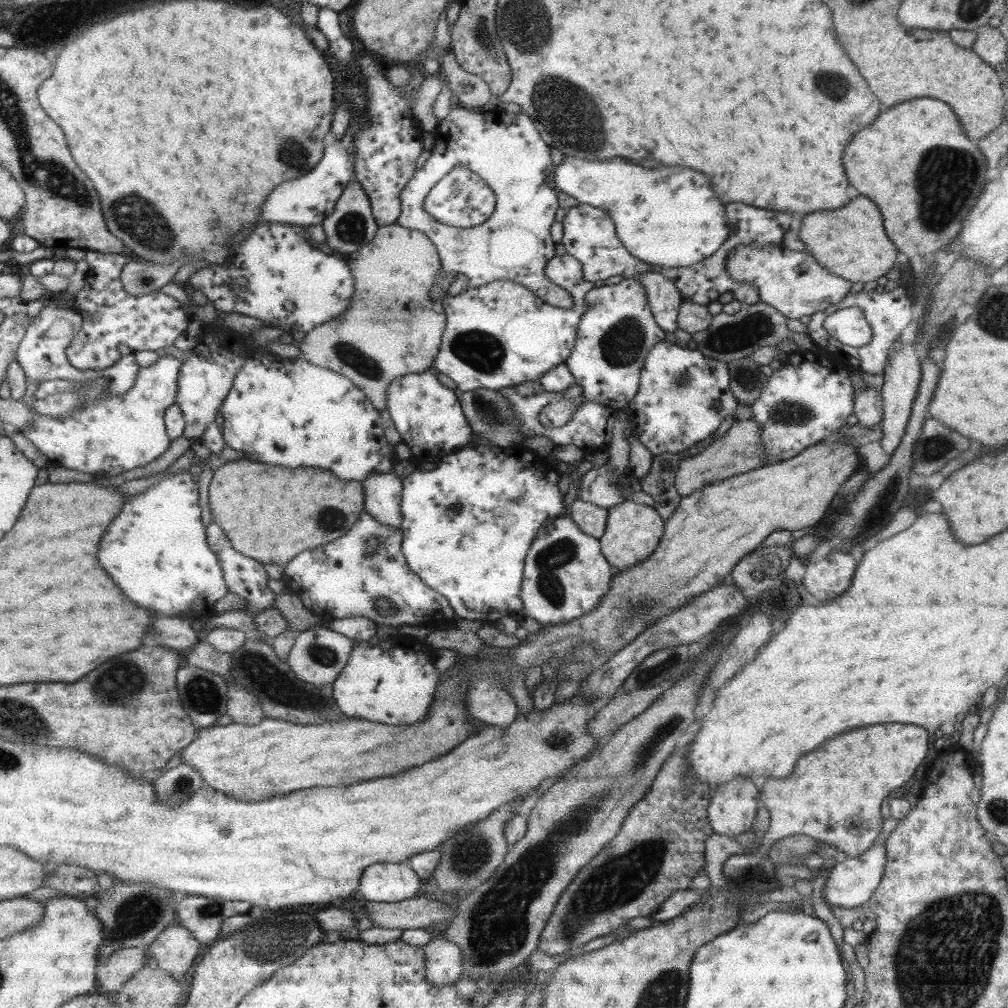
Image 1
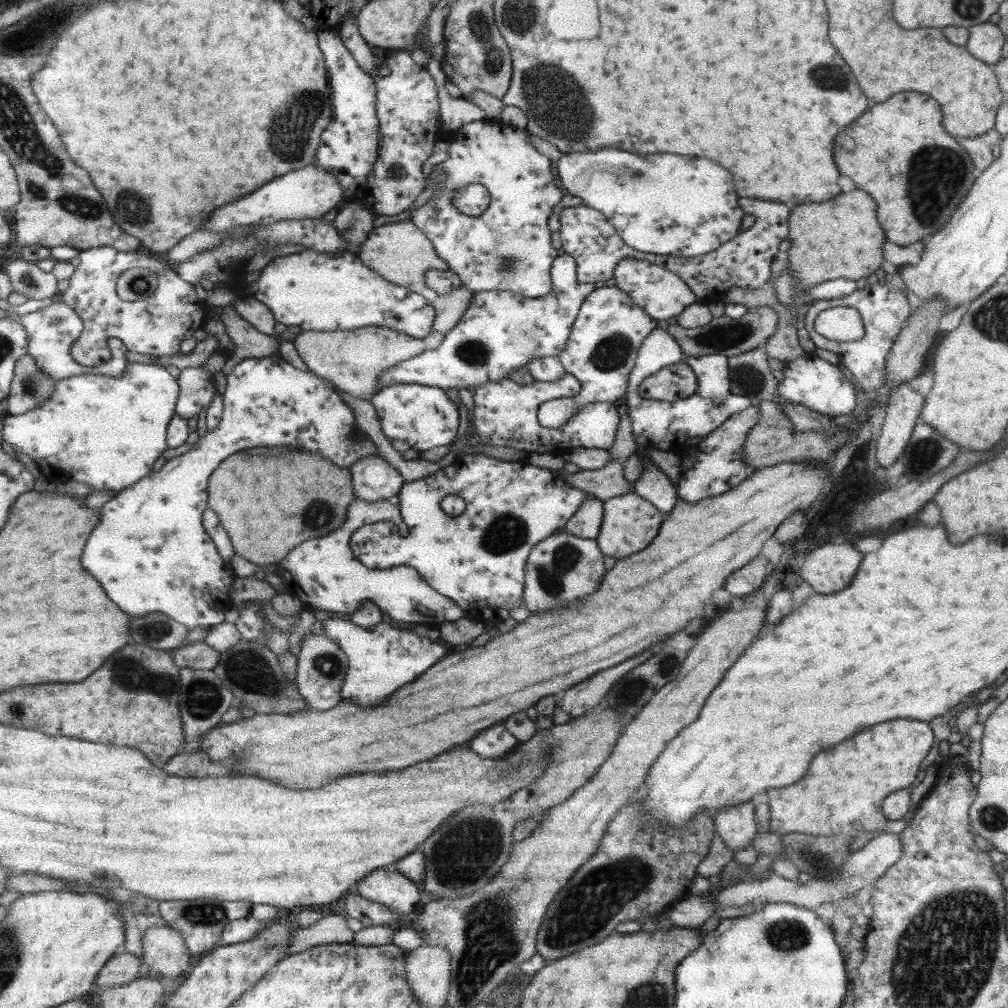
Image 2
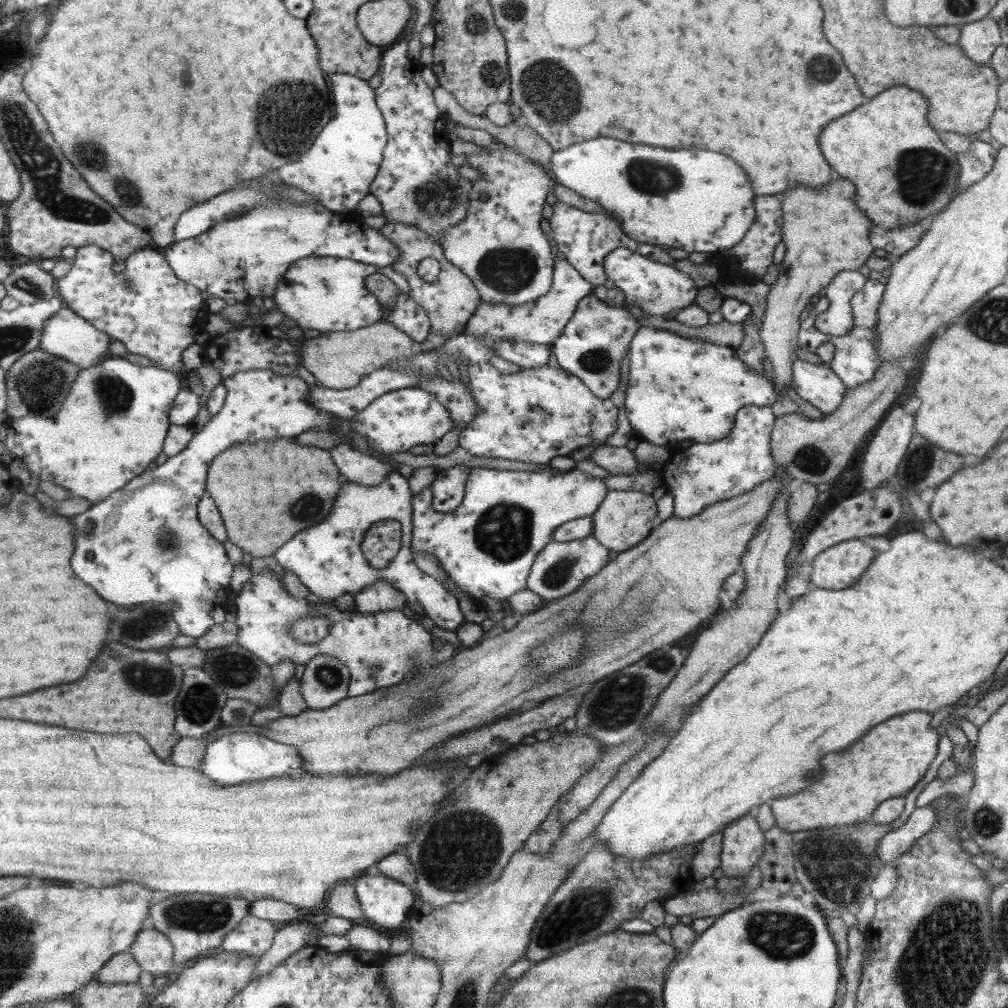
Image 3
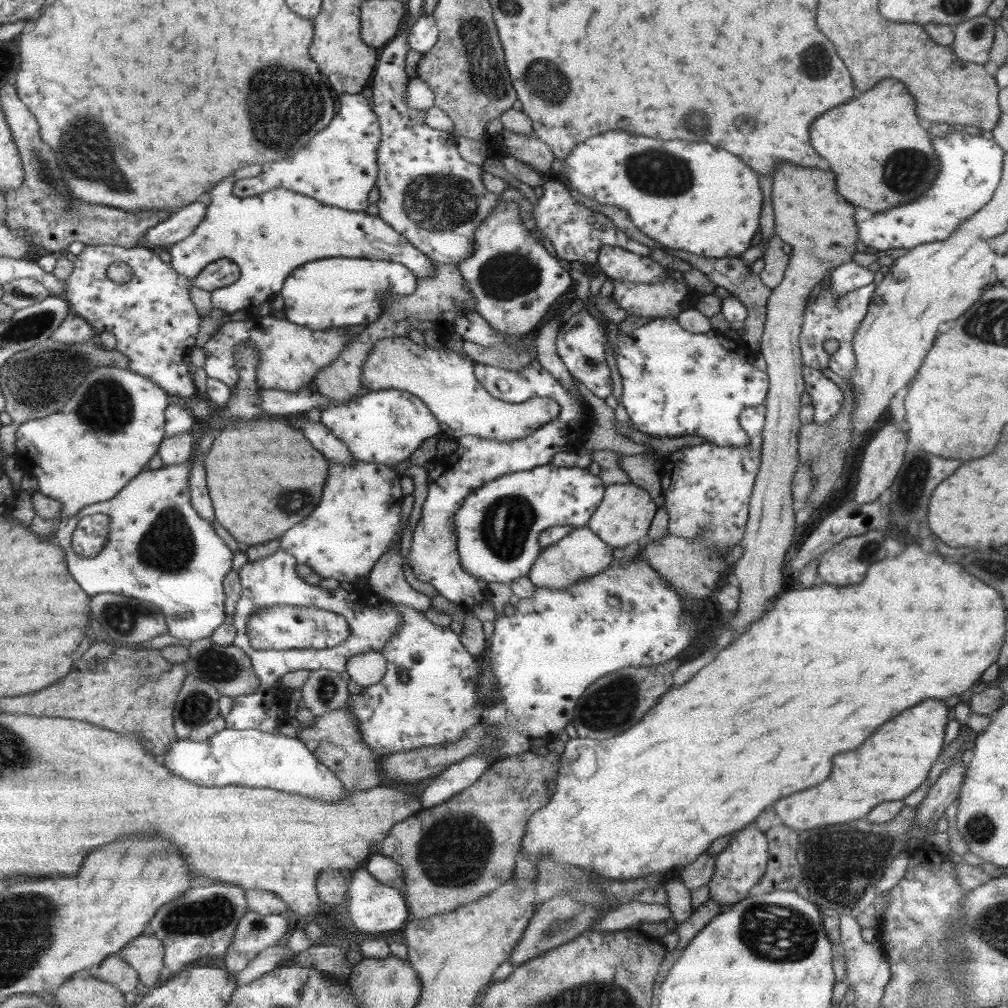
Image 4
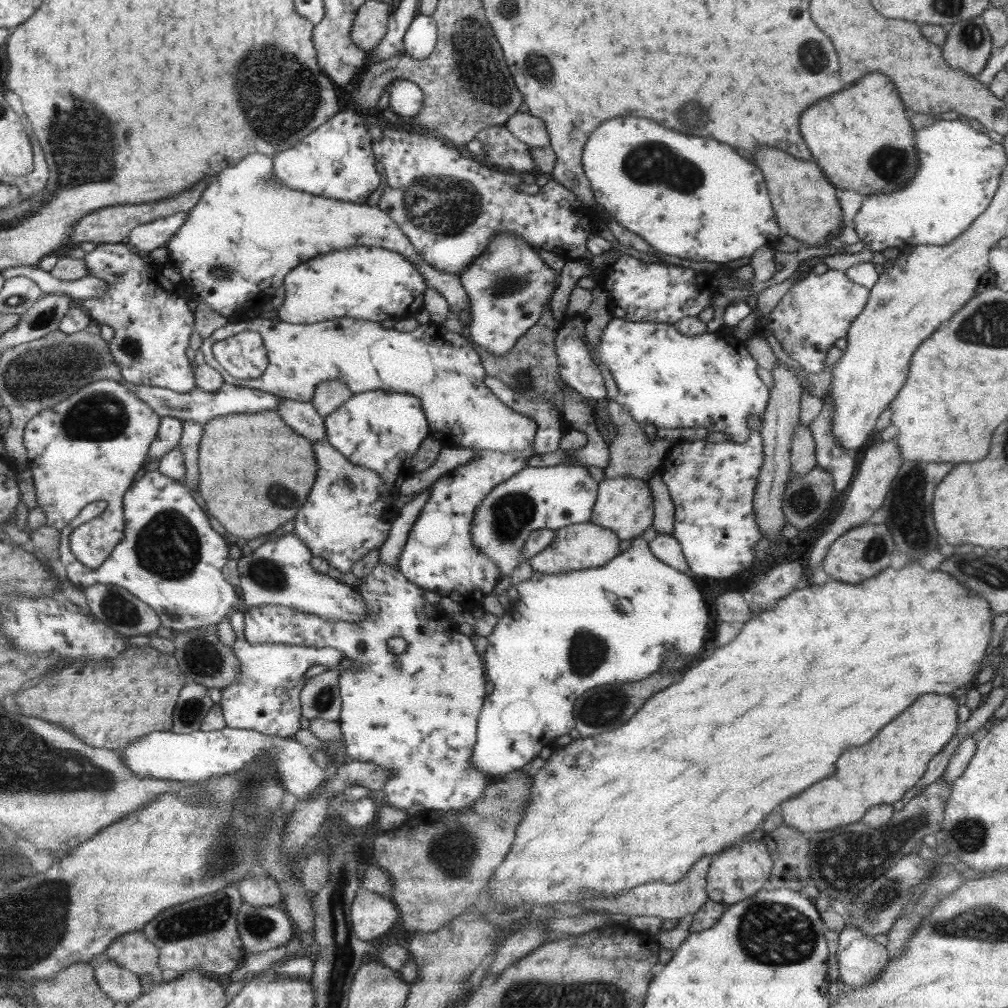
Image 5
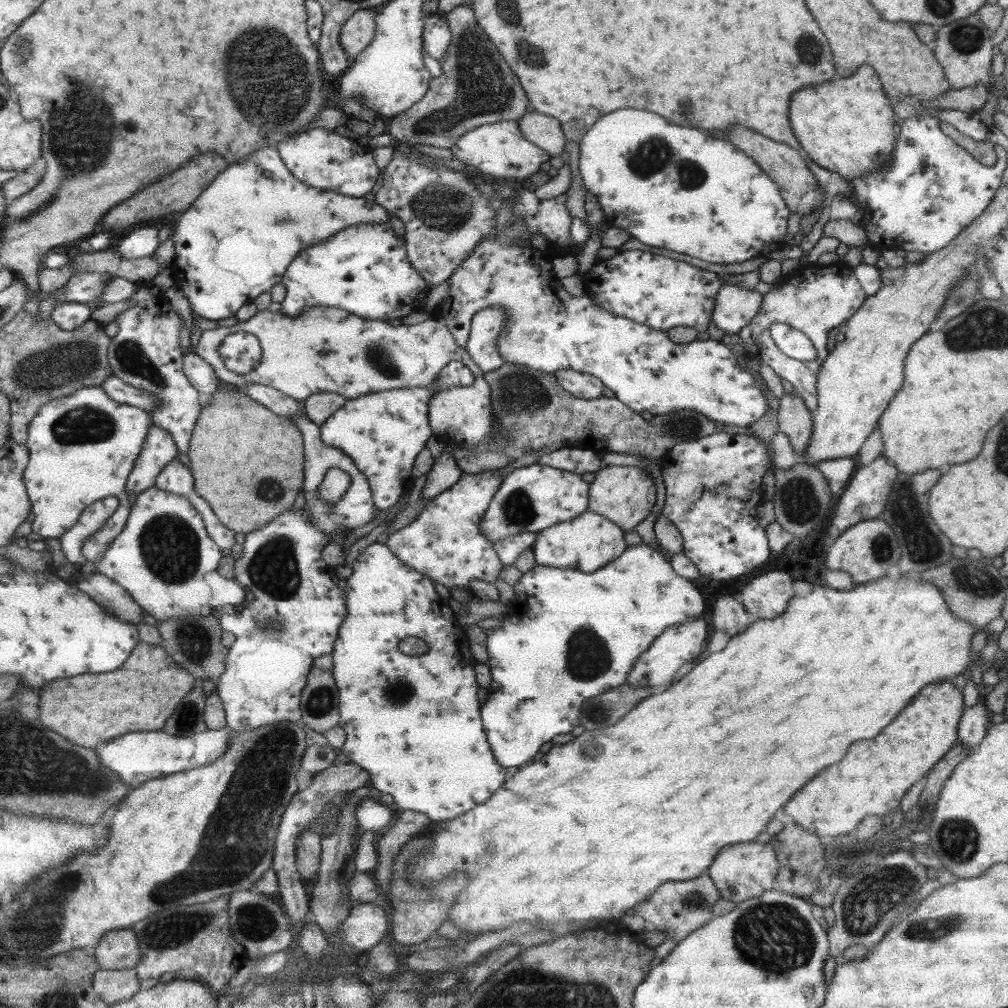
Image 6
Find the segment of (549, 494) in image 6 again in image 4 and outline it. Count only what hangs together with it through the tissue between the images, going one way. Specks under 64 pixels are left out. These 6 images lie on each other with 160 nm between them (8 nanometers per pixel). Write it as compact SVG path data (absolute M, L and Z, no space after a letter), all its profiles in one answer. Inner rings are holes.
M552 463L504 474L486 482L468 494L463 505L454 513L457 549L463 569L488 583L510 584L517 578L527 576L542 549L538 542L539 534L544 529L555 526L587 526L602 501L605 487L602 479L598 475L592 475L587 469L559 467Z

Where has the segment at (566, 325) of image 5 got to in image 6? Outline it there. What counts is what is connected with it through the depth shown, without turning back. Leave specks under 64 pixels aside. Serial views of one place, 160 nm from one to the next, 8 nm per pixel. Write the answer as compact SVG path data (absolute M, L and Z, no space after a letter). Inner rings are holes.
M560 369L555 372L558 384L575 396L586 400L602 397L605 384L595 376L572 369Z

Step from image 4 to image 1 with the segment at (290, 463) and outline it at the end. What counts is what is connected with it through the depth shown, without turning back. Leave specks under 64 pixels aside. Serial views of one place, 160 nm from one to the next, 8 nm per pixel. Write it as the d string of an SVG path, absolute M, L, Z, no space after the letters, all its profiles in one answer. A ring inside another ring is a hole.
M228 462L213 472L209 485L210 508L214 522L226 532L234 550L265 564L286 566L296 554L318 544L330 543L346 534L365 510L363 484L358 481L344 481L320 468L284 468L262 462Z

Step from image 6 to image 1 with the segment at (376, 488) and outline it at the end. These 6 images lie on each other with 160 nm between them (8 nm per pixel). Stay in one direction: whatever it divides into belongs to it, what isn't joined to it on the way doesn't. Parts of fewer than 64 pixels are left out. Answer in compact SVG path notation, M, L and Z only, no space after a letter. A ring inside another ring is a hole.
M424 371L420 374L405 374L393 380L387 388L387 408L396 430L400 433L401 442L411 452L416 462L425 461L428 457L441 458L467 446L473 438L473 430L464 416L461 404L454 395L454 389L442 384L435 372Z

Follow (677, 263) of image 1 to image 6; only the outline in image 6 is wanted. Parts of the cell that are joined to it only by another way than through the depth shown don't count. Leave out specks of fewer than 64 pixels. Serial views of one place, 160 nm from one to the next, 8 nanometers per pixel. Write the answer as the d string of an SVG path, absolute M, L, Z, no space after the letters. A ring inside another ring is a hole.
M624 108L616 110L612 114L602 116L588 132L583 134L579 141L579 170L580 176L584 181L585 187L597 198L601 209L604 211L606 223L609 227L622 228L627 230L634 239L639 240L642 244L655 246L656 248L668 248L680 254L688 254L700 260L712 264L735 264L747 260L768 256L770 252L775 253L786 245L784 239L787 234L788 216L791 211L788 210L784 199L780 196L780 191L776 183L756 164L756 161L744 152L736 150L730 142L708 136L700 130L694 128L684 128L670 124L658 114L646 112L646 110L634 110L634 108Z

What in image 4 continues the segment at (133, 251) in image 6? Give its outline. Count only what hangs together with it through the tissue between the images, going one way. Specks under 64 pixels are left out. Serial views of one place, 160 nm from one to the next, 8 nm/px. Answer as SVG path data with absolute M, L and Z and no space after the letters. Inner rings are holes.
M194 202L183 206L175 213L171 213L163 222L150 228L142 237L152 246L169 247L176 242L181 242L194 231L204 220L207 211L207 202Z

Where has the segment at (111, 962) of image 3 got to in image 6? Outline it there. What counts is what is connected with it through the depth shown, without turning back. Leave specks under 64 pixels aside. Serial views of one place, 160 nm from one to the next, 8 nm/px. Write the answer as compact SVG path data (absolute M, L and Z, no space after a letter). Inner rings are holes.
M99 968L93 977L93 987L101 999L110 1006L132 998L140 989L135 968L128 970Z

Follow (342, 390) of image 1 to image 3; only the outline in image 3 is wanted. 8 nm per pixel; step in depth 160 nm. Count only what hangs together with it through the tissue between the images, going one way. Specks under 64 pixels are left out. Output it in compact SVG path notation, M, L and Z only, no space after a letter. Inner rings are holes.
M266 369L240 370L231 377L223 378L222 383L227 390L223 407L203 429L193 434L192 440L180 454L168 457L154 469L146 469L103 502L91 505L82 514L70 518L76 546L72 570L82 582L92 586L104 600L120 606L162 602L169 607L180 632L195 639L206 634L211 626L224 622L226 612L232 609L229 593L234 566L222 542L208 534L197 517L197 504L204 494L210 463L218 454L230 448L232 442L254 443L271 438L294 438L312 428L330 431L340 421L332 413L321 411L309 403L309 387L312 386L300 374L280 377ZM89 522L93 522L90 532Z

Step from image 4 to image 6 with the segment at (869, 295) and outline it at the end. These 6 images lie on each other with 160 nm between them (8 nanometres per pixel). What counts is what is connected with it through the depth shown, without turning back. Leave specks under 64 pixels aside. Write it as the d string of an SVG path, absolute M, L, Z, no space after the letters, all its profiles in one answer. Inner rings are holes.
M842 261L829 266L808 265L788 273L771 292L763 296L762 309L751 320L750 325L739 332L745 350L756 354L760 362L774 369L780 378L790 382L812 414L818 406L817 376L829 353L826 348L828 334L844 324L867 298L853 269L853 263ZM778 322L803 332L817 350L816 359L804 362L787 357L774 342L773 327Z

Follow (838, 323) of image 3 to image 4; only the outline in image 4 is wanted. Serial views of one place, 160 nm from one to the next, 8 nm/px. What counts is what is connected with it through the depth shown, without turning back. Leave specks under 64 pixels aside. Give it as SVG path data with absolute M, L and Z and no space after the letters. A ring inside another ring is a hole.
M851 261L832 269L827 280L828 286L832 287L834 295L846 295L849 291L860 289L862 286L872 284L874 273L867 268L858 266Z

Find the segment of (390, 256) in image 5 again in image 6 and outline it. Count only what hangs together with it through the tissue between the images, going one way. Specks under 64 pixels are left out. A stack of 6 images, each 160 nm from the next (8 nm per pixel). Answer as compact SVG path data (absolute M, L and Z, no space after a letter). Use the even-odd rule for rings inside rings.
M389 223L350 226L328 238L326 242L304 249L284 271L281 284L286 288L286 295L285 300L281 302L280 313L286 316L298 316L304 312L306 306L332 306L362 318L392 320L393 323L399 322L411 312L424 310L430 291L420 273L406 258L405 238L398 237Z

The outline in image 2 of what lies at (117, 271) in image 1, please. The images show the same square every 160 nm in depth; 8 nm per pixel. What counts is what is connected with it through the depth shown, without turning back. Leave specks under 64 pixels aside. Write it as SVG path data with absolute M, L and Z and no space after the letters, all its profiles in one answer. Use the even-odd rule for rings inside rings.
M108 246L92 247L89 250L79 252L80 265L75 267L75 271L70 279L68 288L62 293L62 302L65 302L82 319L83 329L80 336L76 339L70 349L72 359L86 368L98 368L108 363L110 359L110 338L118 338L124 344L127 350L139 352L138 354L150 354L157 358L168 358L177 355L180 351L180 342L187 338L192 338L192 334L203 328L206 318L206 307L204 302L198 299L195 292L195 286L185 282L185 280L175 271L175 268L168 267L164 256L151 254L142 254L142 252L120 252ZM131 268L145 268L152 271L158 279L158 287L152 297L145 300L134 302L124 301L116 293L117 278L126 270Z

